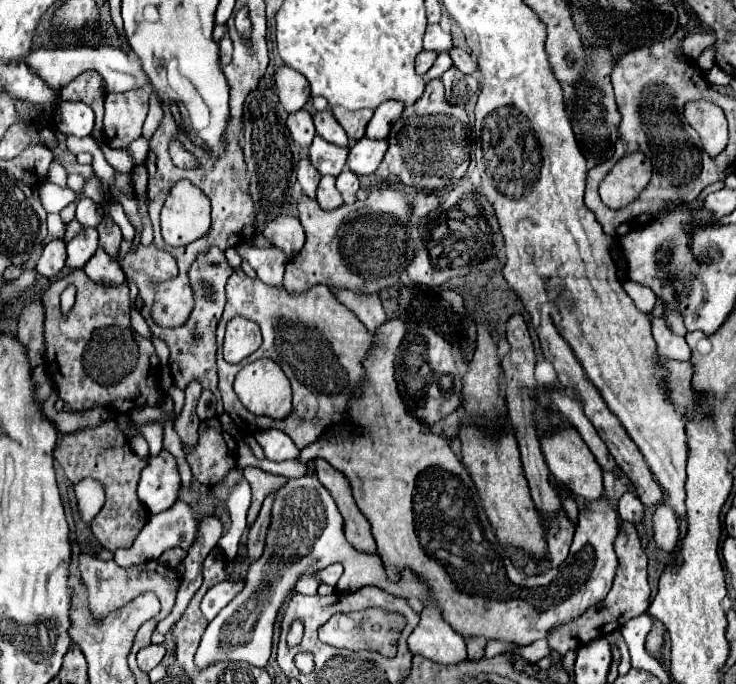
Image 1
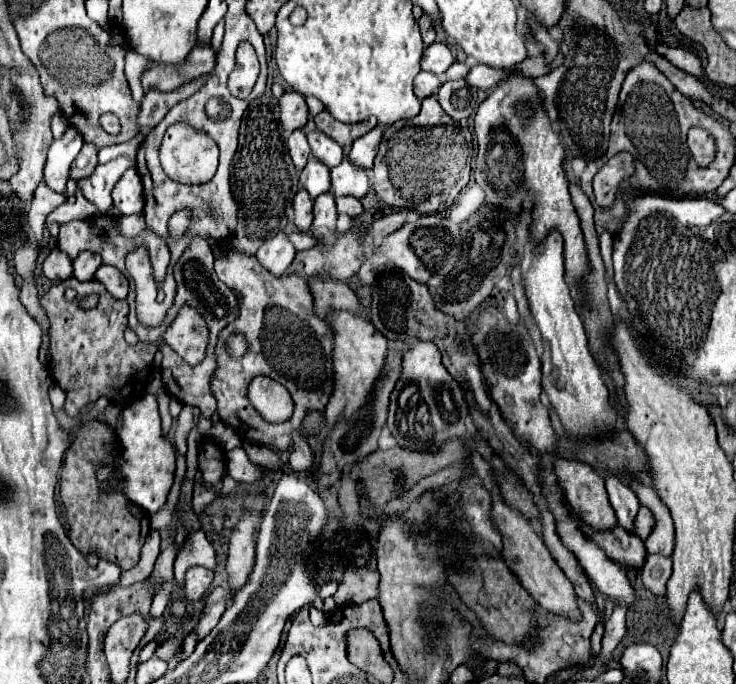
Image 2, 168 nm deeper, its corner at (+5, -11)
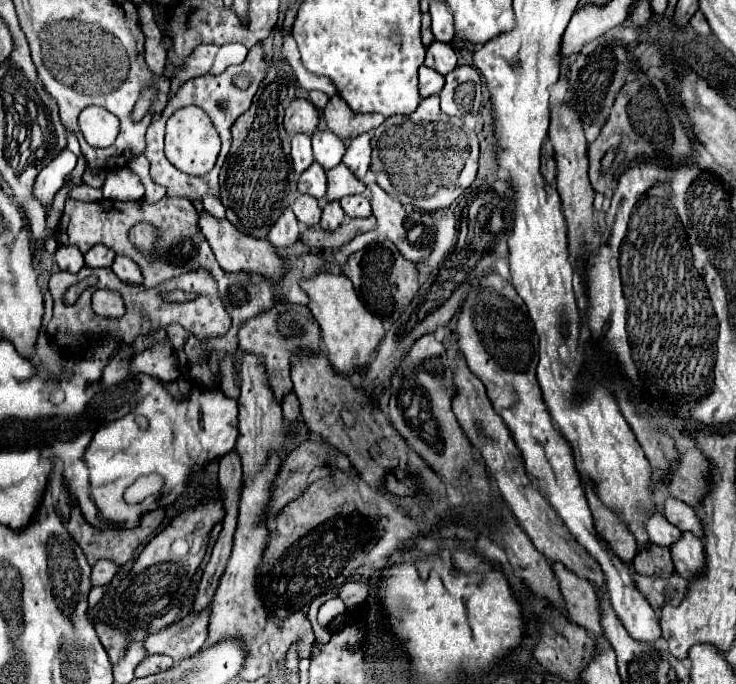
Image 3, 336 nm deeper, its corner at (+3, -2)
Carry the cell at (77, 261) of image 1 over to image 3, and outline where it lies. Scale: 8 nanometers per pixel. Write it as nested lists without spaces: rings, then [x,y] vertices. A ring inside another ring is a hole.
[[[97,245],[85,253],[85,263],[87,263],[87,267],[111,267],[115,255],[117,253],[113,249],[109,249],[105,245]]]

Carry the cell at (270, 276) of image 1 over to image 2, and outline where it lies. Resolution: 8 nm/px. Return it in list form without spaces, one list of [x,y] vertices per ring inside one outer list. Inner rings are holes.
[[[285,234],[275,236],[271,240],[267,240],[259,250],[257,250],[257,260],[263,268],[267,268],[267,272],[271,272],[273,276],[283,276],[287,266],[293,262],[295,258],[295,248],[291,246],[291,242],[287,240]]]

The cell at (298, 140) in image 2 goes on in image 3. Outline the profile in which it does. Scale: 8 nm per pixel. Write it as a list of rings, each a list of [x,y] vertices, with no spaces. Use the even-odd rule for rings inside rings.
[[[295,135],[293,137],[291,159],[293,159],[293,169],[297,173],[303,173],[313,163],[313,151],[311,151],[311,137],[309,135]]]

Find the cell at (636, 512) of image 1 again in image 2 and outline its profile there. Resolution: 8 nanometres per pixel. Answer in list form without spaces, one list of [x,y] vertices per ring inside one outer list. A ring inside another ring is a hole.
[[[639,508],[639,516],[635,516],[635,536],[639,536],[641,540],[647,540],[647,536],[651,534],[651,528],[653,528],[653,516],[647,508]]]

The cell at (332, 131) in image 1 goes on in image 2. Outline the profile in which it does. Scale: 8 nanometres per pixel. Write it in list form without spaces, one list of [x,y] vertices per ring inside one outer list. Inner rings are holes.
[[[313,130],[313,132],[307,134],[307,140],[309,140],[313,156],[323,160],[329,168],[333,168],[333,166],[337,166],[341,162],[341,158],[343,158],[341,146],[335,140],[331,140],[329,136],[325,136],[323,132]]]

